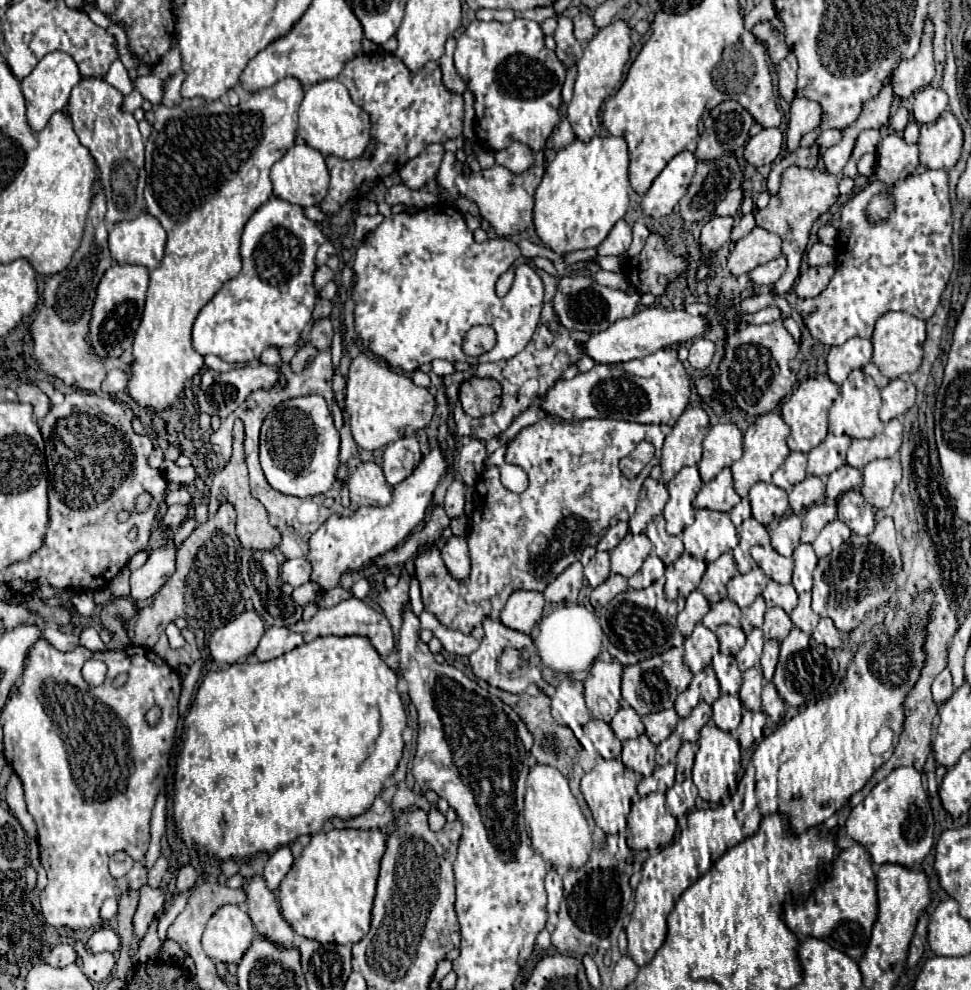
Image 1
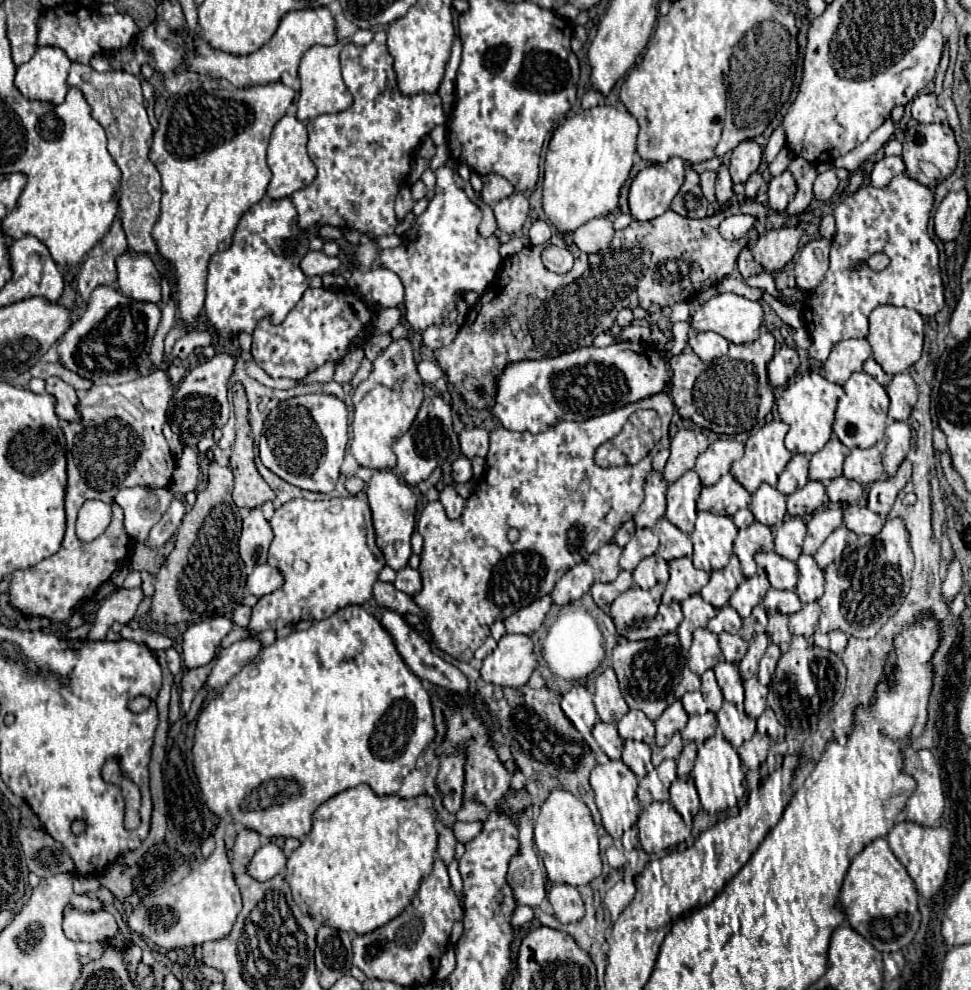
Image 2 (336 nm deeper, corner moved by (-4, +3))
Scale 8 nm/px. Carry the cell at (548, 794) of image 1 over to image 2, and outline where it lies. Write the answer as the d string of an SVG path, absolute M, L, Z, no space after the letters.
M553 790L541 806L535 824L535 846L553 884L569 884L573 888L587 886L601 874L601 854L597 844L597 826L589 808L567 790Z

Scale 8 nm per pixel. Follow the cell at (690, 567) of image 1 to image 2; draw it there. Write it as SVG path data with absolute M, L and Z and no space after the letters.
M677 558L669 562L669 572L671 572L671 578L663 594L665 604L669 604L671 600L681 602L691 594L697 594L709 582L709 574L703 570L697 570L691 558Z

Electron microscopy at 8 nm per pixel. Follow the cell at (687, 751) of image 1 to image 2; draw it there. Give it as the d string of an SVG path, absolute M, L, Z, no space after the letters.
M687 742L679 760L677 760L677 778L679 780L687 780L691 770L693 770L693 764L695 764L695 756L697 756L697 746L693 742Z

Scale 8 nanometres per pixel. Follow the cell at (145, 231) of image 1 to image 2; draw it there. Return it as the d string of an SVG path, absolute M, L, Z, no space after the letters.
M123 254L117 258L117 286L121 294L139 300L161 304L161 276L147 256Z

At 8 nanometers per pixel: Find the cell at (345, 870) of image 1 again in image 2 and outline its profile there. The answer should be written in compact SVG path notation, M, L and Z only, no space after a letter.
M359 784L355 788L343 790L341 794L329 798L327 802L323 802L315 814L313 814L313 828L311 832L303 838L301 846L295 848L295 852L291 854L291 858L287 860L287 874L285 880L291 886L293 892L293 900L297 902L299 910L307 916L311 916L313 920L325 920L327 926L337 928L337 930L345 930L347 934L367 934L373 932L375 928L387 924L389 920L393 920L395 916L399 916L405 906L409 906L409 902L417 896L421 878L425 878L431 870L433 870L433 860L435 860L435 852L437 852L437 812L433 808L433 798L427 794L419 794L415 798L401 798L399 794L389 794L389 796L377 796L373 794L373 790L367 784Z

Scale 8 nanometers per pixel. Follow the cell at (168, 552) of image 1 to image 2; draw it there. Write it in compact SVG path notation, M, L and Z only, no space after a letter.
M141 588L115 590L109 598L105 598L101 608L97 610L93 626L89 630L89 640L105 640L107 630L111 628L113 622L127 624L131 618L134 618L135 610L137 610L141 600L143 600Z

